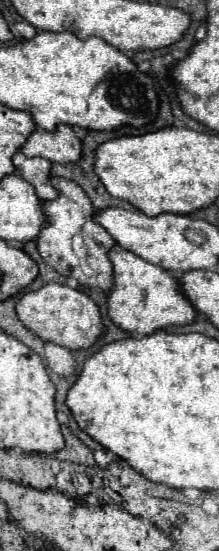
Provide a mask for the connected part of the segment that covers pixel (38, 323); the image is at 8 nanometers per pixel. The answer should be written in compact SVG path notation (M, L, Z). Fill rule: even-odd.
M44 284L40 290L30 290L16 302L16 314L20 322L40 336L44 342L54 342L68 350L82 350L90 348L98 336L104 332L100 310L92 298L82 294L80 290L68 288L66 284Z

